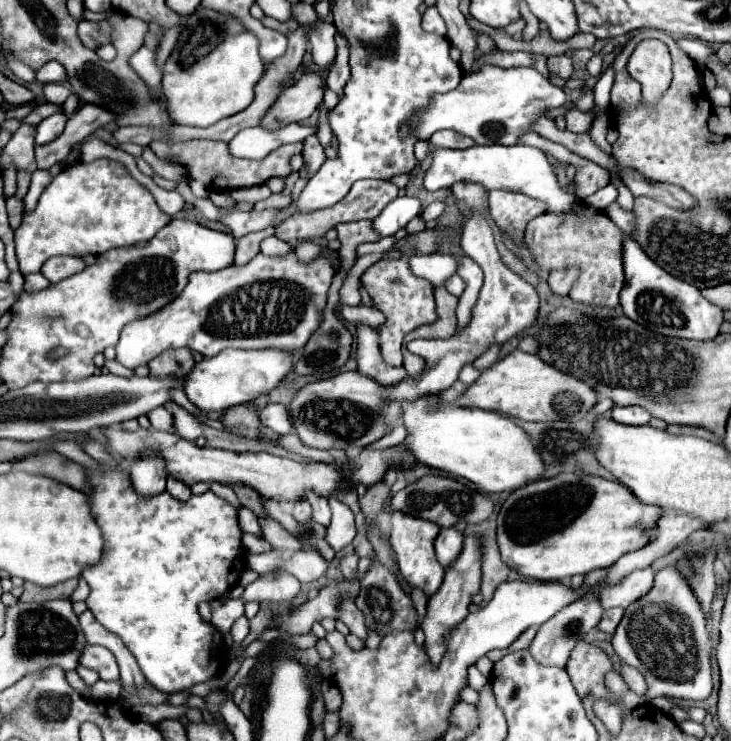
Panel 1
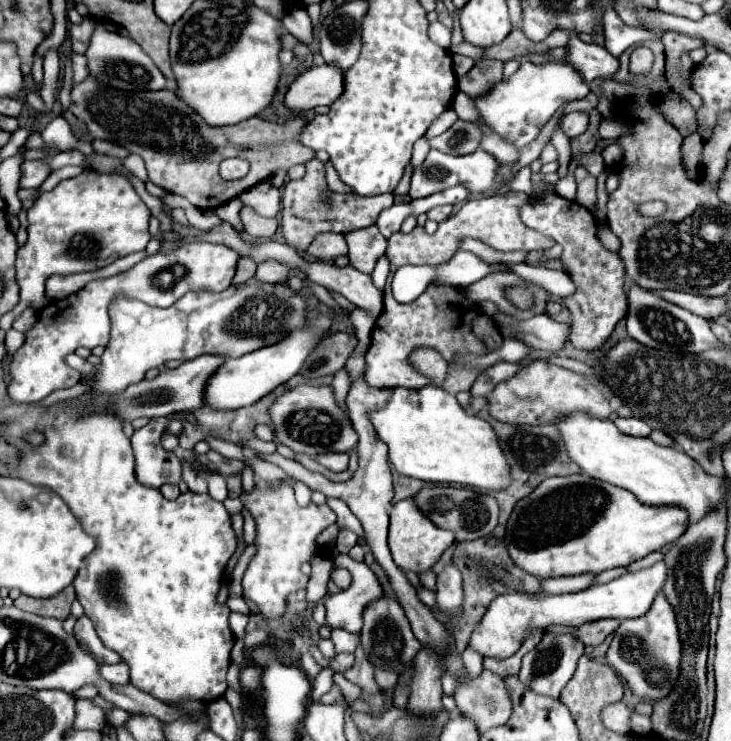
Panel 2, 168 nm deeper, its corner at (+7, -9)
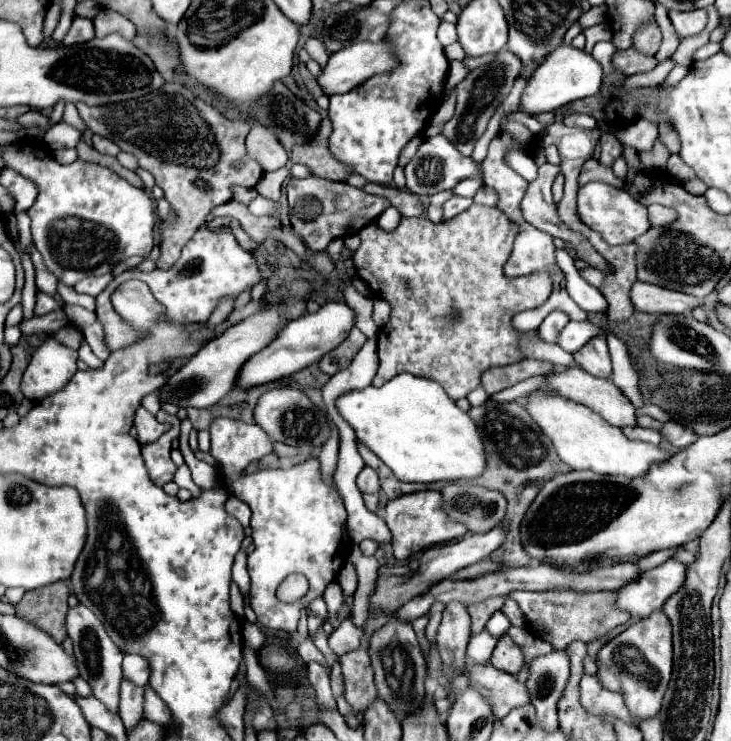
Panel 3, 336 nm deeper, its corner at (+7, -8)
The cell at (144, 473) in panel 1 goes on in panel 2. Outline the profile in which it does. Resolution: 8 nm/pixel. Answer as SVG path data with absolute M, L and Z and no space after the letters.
M187 413L153 418L149 420L149 424L135 430L135 434L131 436L131 444L135 452L135 472L139 482L153 488L159 488L163 484L179 484L181 462L173 452L167 452L161 446L161 434L169 420L183 420Z

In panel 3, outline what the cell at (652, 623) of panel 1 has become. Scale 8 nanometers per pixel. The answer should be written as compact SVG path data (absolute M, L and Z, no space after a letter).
M661 609L637 621L621 635L611 639L597 655L597 677L609 691L623 695L625 705L637 719L655 717L661 709L661 699L673 670L672 627Z

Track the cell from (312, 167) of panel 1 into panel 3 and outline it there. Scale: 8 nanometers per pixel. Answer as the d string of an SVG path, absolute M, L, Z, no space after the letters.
M317 175L305 179L289 179L287 183L289 219L295 233L301 235L311 251L323 251L331 239L357 235L365 225L375 221L391 203L381 195L367 195L357 187L341 181L321 179Z

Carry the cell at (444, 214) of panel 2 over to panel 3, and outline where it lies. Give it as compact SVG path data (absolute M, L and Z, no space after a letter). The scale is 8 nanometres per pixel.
M451 197L449 201L443 203L443 219L451 219L455 215L459 215L461 211L469 209L473 205L473 199L465 199L465 197Z

